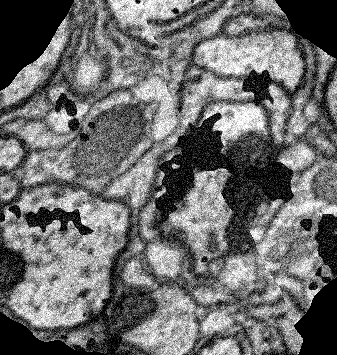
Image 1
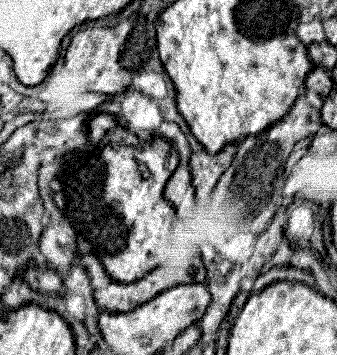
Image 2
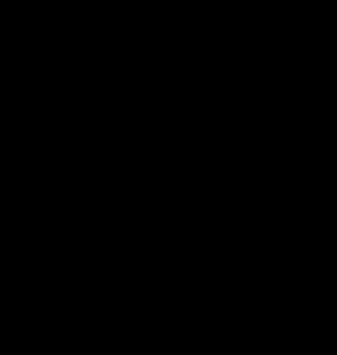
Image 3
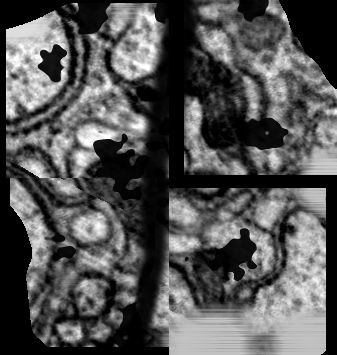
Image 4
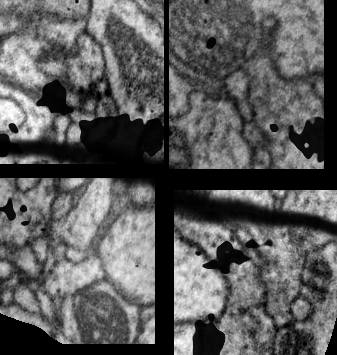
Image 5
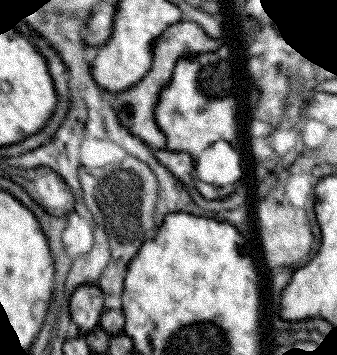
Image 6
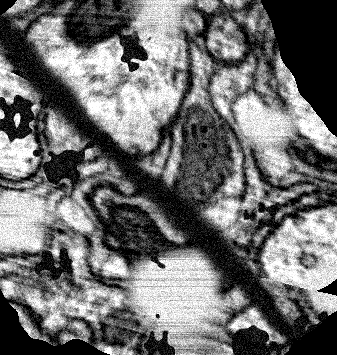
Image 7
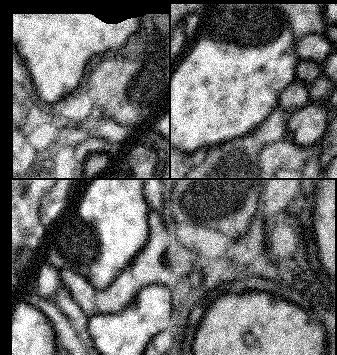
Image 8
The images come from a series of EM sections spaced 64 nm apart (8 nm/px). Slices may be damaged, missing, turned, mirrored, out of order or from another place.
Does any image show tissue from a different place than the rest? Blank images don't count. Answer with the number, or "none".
5

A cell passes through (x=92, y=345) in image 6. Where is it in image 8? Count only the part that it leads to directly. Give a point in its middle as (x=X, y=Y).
(x=321, y=90)

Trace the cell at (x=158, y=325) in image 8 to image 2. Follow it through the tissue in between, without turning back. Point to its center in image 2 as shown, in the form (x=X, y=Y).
(x=138, y=335)

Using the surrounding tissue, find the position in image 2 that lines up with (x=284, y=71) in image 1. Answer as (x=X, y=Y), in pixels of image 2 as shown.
(x=122, y=324)

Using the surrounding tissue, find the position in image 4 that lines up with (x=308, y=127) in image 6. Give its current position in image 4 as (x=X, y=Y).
(x=314, y=148)

